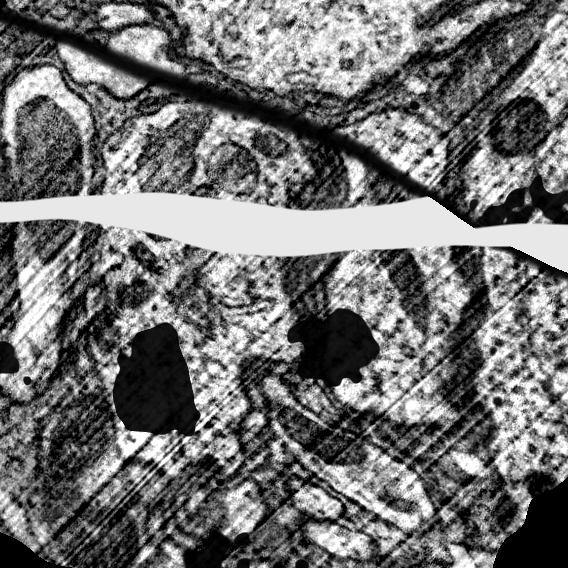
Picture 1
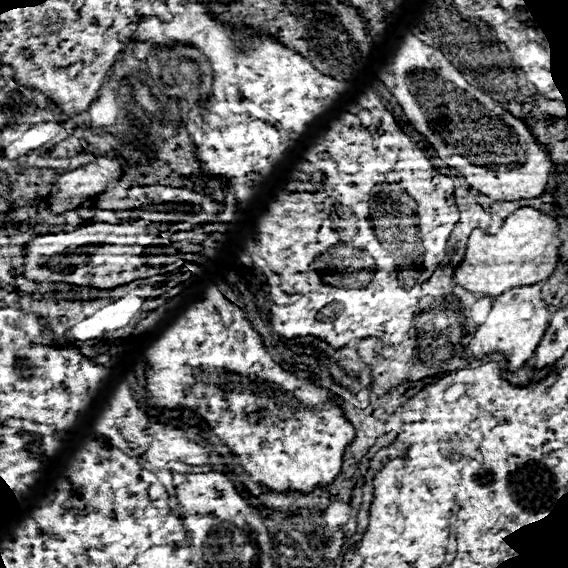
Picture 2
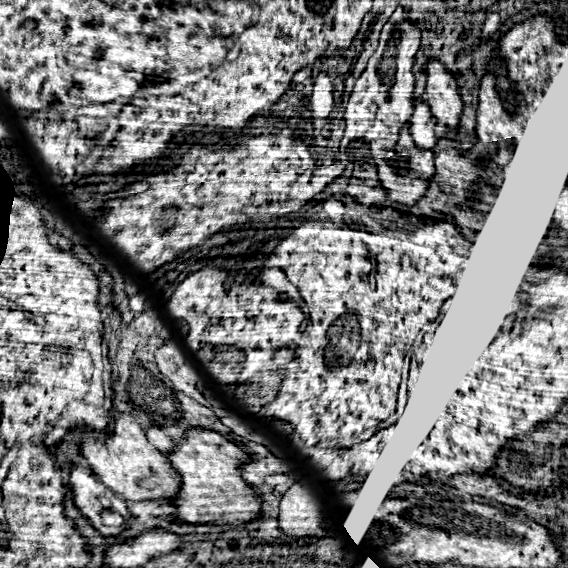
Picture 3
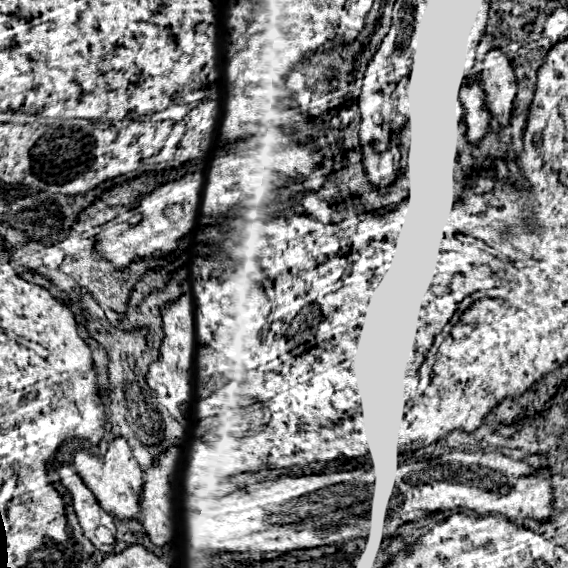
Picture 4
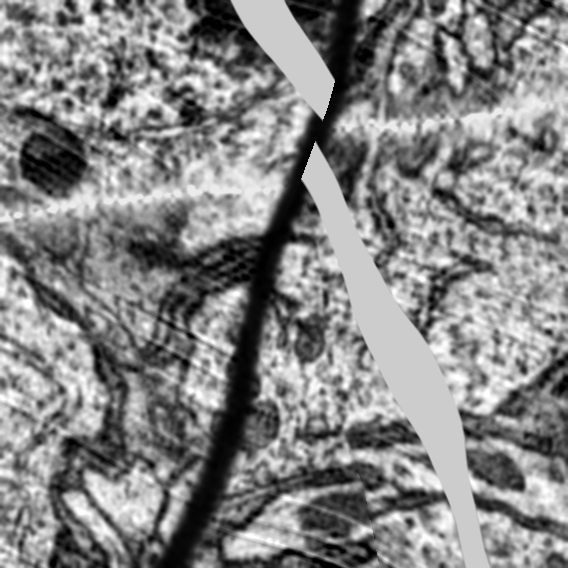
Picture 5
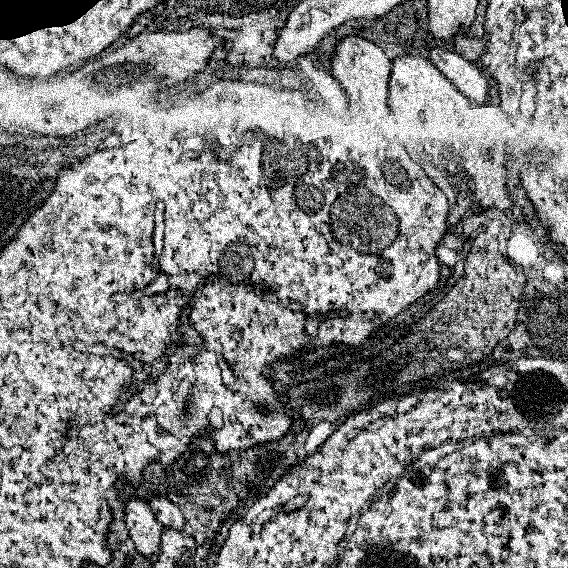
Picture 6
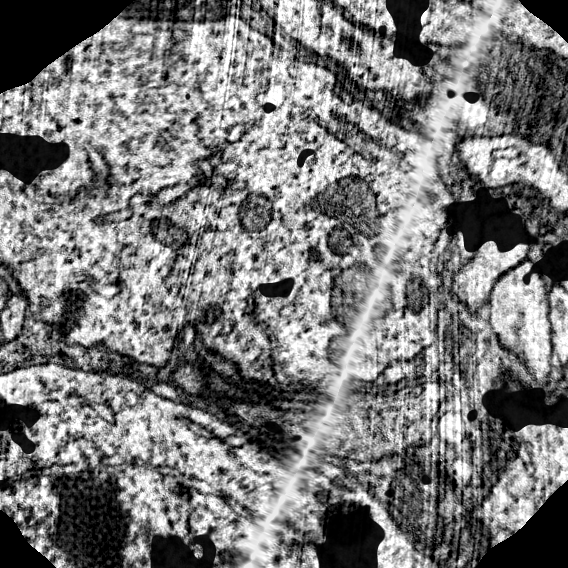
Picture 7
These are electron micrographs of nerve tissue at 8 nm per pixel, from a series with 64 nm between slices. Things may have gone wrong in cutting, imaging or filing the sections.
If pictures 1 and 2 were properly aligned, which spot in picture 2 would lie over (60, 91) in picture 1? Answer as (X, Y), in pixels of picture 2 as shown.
(522, 187)

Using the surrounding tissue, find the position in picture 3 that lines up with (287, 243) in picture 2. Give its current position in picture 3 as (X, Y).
(265, 327)

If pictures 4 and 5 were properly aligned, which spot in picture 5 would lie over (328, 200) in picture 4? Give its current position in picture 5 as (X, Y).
(356, 186)

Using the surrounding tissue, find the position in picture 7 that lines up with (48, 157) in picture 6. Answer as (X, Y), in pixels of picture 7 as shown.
(241, 4)

